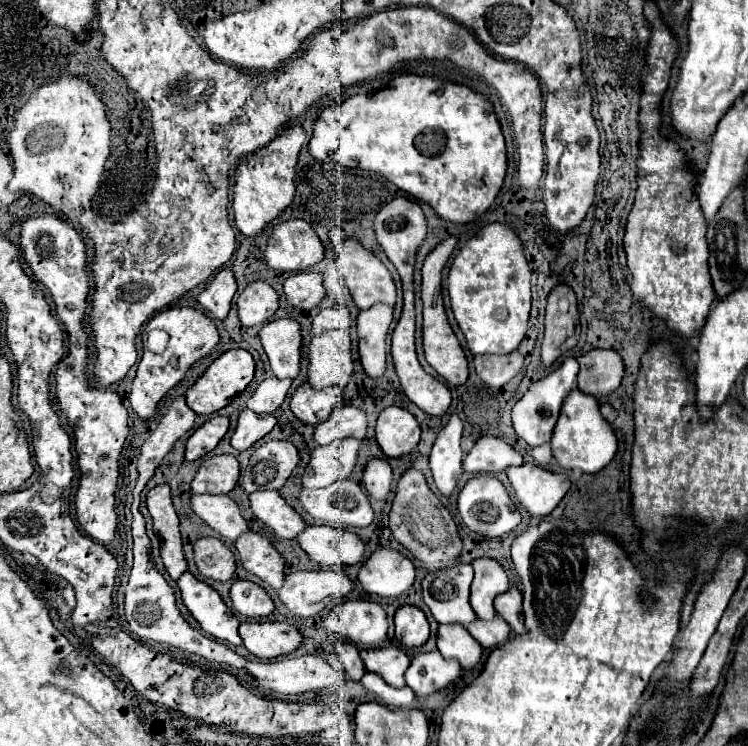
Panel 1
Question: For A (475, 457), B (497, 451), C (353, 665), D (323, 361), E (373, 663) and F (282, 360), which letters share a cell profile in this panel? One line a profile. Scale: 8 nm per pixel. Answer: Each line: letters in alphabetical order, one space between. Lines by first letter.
A B
C
D
E
F

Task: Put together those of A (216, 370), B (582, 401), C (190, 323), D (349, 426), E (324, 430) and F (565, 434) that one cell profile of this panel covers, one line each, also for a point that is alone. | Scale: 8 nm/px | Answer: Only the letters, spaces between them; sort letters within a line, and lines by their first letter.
A
B F
C
D E

